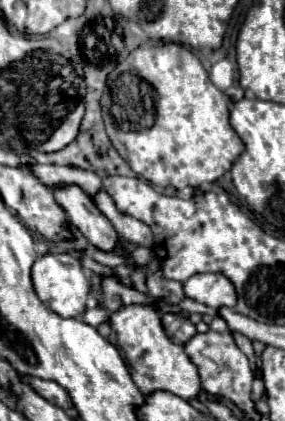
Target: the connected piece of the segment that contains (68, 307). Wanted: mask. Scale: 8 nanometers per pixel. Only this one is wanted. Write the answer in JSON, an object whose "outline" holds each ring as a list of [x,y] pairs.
{"outline":[[[46,253],[44,257],[38,257],[32,265],[32,283],[42,299],[44,305],[48,305],[52,311],[56,311],[60,317],[82,317],[86,311],[86,299],[90,293],[90,279],[86,277],[80,261],[72,255],[52,255]]]}

